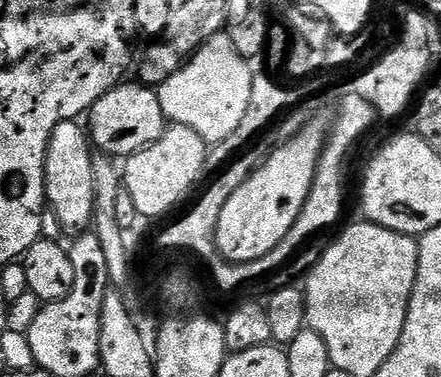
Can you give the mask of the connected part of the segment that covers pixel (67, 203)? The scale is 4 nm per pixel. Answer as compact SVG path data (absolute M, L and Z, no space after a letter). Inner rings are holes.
M66 119L57 124L47 143L47 164L43 170L45 199L49 210L57 213L64 236L74 237L84 234L92 226L93 213L93 154L89 135L74 119Z

